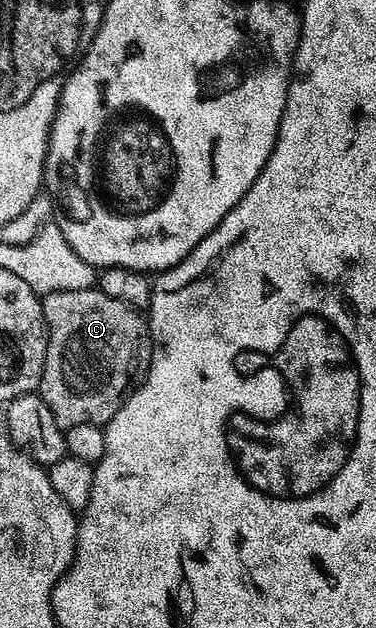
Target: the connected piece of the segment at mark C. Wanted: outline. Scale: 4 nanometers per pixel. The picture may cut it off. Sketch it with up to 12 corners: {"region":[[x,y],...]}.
{"region":[[97,288],[44,294],[38,395],[106,427],[151,367],[151,327]]}

